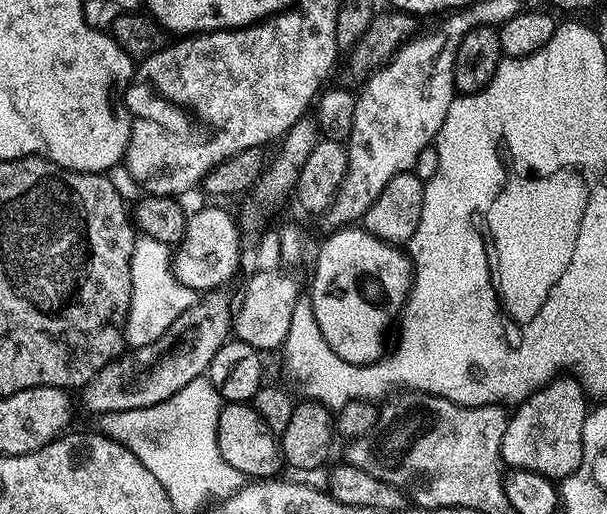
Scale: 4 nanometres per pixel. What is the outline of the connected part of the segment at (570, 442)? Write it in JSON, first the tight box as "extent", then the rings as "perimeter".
{"extent":[500,374,590,478],"perimeter":[[[561,374],[543,388],[533,392],[527,400],[515,405],[508,417],[508,425],[502,438],[500,459],[509,469],[522,472],[537,472],[549,478],[569,476],[582,462],[582,430],[584,419],[590,411],[590,397],[583,384],[572,374]]]}

